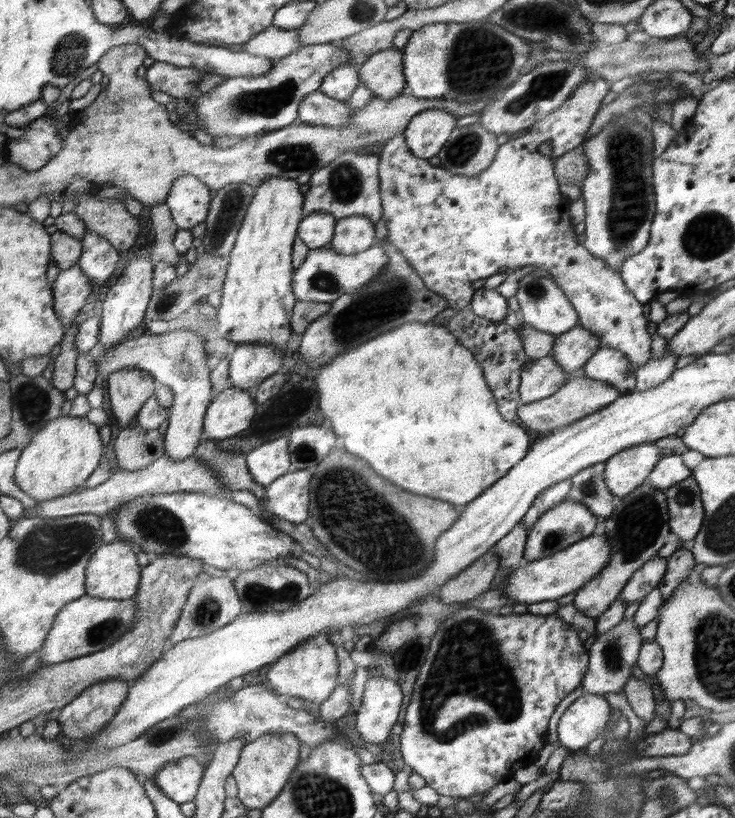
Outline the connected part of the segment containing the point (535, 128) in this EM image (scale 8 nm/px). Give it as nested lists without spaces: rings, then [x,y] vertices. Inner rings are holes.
[[[592,75],[584,79],[561,108],[526,129],[518,138],[504,143],[492,164],[476,177],[453,175],[441,166],[432,165],[428,159],[416,156],[406,146],[403,132],[395,134],[377,150],[380,158],[381,198],[384,202],[382,220],[388,228],[386,239],[407,256],[428,290],[443,296],[450,308],[461,311],[470,306],[476,290],[469,283],[487,279],[498,273],[502,266],[507,269],[532,265],[537,266],[536,269],[544,268],[554,276],[553,281],[573,304],[578,313],[579,326],[596,334],[603,347],[623,351],[636,370],[656,358],[654,323],[648,317],[648,310],[644,310],[645,302],[640,302],[628,290],[620,272],[608,266],[603,258],[590,254],[584,242],[580,242],[580,234],[576,234],[576,222],[572,222],[573,200],[564,194],[564,186],[560,186],[554,166],[557,158],[585,142],[586,132],[610,88],[611,83],[600,76]],[[544,142],[552,142],[551,156],[540,153],[540,144]]]

